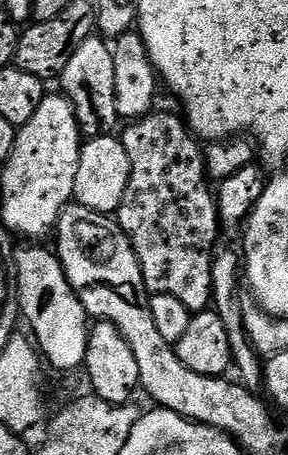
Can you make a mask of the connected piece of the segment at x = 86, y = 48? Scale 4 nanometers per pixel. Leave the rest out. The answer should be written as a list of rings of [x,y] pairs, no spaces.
[[[104,36],[88,37],[75,47],[75,55],[71,55],[67,67],[63,67],[59,84],[60,92],[75,111],[82,138],[108,137],[116,130],[113,128],[119,124],[119,118],[115,107],[115,59],[110,42]]]

